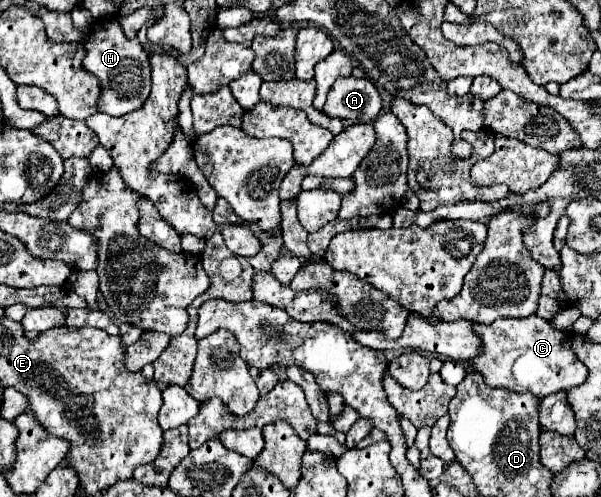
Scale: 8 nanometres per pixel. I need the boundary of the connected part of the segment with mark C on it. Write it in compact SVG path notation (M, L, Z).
M537 315L523 319L497 319L491 325L473 323L473 331L481 339L481 351L469 363L471 369L481 373L485 383L491 387L533 393L543 399L585 381L585 365L577 361L571 351L571 335L553 329L549 321Z

